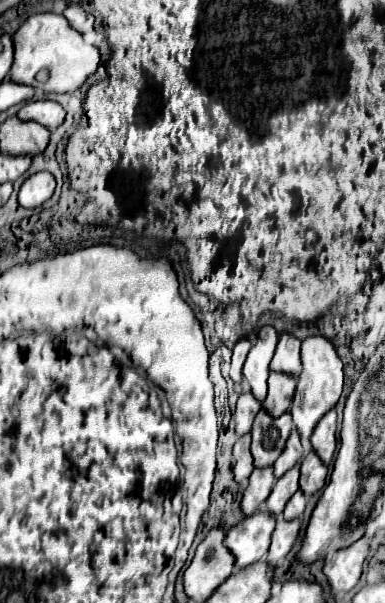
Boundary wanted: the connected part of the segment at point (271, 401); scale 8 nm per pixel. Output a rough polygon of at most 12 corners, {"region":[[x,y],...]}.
{"region":[[271,371],[263,411],[281,417],[289,411],[295,379]]}

